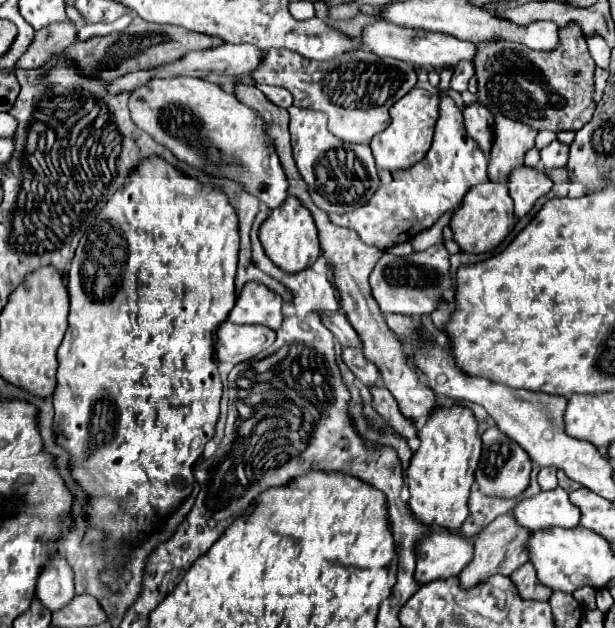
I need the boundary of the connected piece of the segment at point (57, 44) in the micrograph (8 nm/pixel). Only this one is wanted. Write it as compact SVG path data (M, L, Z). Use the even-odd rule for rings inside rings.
M70 20L54 22L36 32L32 46L20 58L18 68L36 68L42 66L52 54L64 52L78 38L76 26Z

